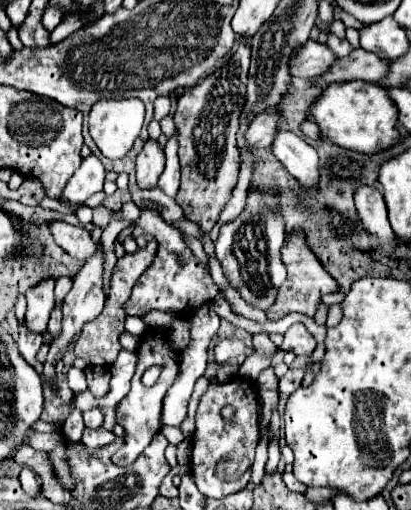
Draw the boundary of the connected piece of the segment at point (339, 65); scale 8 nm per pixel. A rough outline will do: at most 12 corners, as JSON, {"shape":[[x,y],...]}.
{"shape":[[355,49],[339,59],[323,79],[381,79],[389,61]]}

